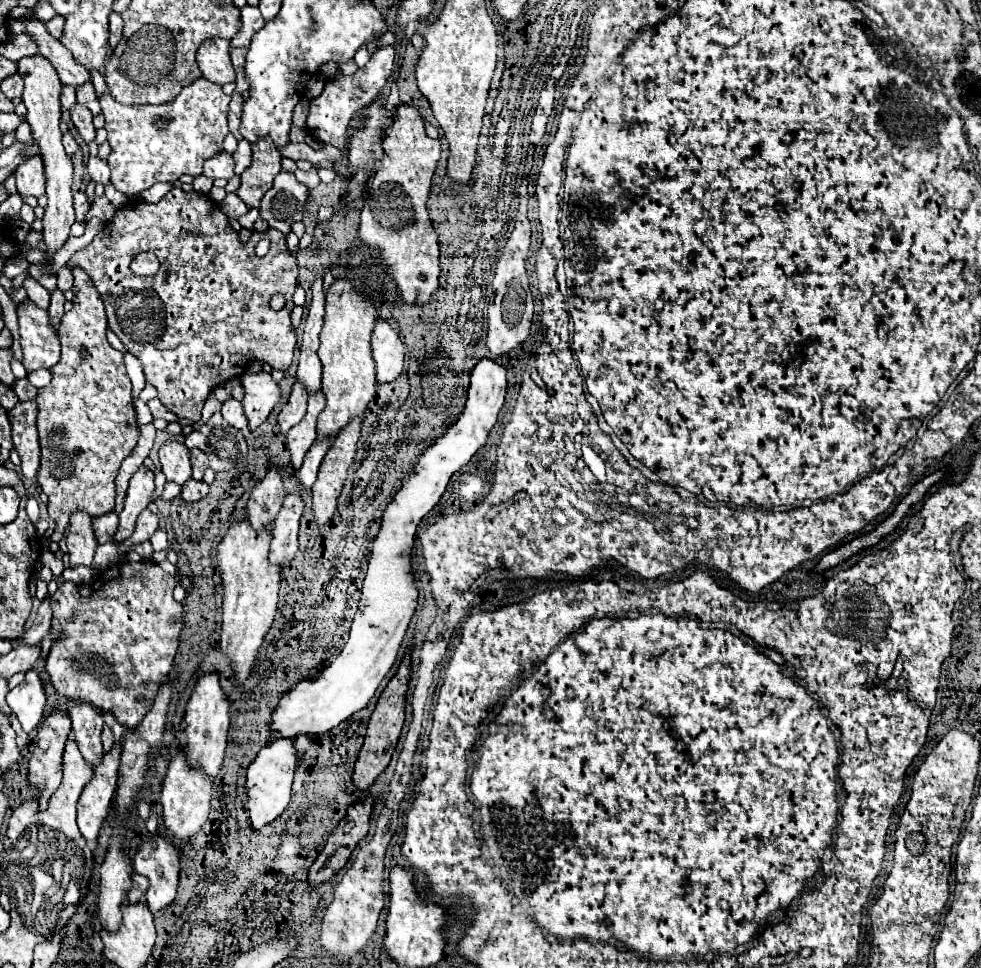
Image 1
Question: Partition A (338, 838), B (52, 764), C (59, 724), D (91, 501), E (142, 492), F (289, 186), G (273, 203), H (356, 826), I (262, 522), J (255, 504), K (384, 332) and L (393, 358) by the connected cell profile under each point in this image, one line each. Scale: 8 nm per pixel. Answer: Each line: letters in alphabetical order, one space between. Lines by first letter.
A H
B C
D
E
F G
I J
K L

